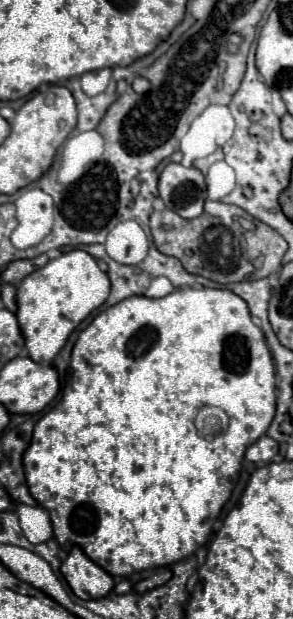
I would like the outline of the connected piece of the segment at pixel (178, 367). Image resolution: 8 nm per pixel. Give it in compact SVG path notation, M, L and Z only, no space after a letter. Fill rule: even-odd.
M175 289L173 293L161 299L149 297L129 297L121 303L101 311L91 325L81 331L69 361L69 379L63 387L59 403L47 411L35 425L33 441L23 455L27 485L31 497L49 511L53 523L53 535L59 543L63 553L69 553L73 547L79 547L93 563L107 569L111 575L125 577L135 571L145 571L151 567L163 567L165 563L177 563L197 551L209 533L211 521L218 517L222 507L229 499L231 491L241 471L241 461L245 455L247 445L257 441L261 435L267 433L267 427L275 415L275 367L269 355L269 349L263 341L263 331L253 323L247 303L239 299L235 293L227 289ZM203 405L215 405L229 415L229 427L225 433L217 433L211 441L197 435L193 419Z

